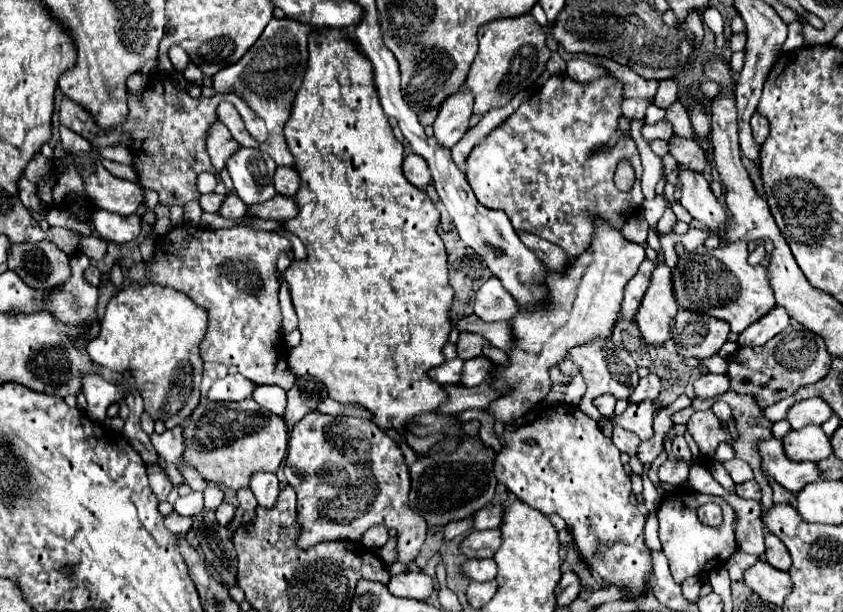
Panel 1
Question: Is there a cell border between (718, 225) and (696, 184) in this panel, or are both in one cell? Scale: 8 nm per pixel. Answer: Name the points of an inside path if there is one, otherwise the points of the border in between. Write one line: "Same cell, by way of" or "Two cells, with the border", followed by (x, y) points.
Same cell, by way of (718, 217)

